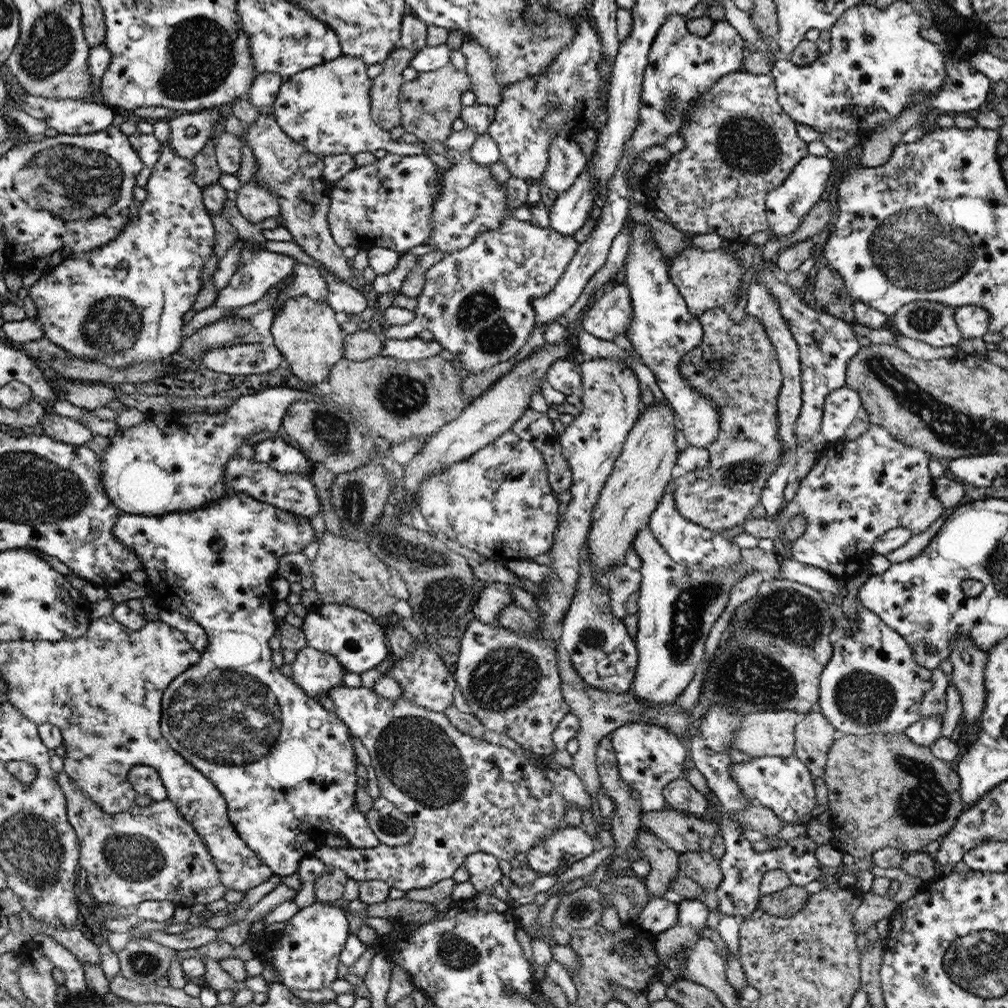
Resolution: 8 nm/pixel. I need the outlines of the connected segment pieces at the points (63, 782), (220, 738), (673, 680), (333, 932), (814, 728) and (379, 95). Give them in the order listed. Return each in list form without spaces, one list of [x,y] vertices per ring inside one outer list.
[[[60,771],[56,780],[65,794],[68,819],[81,839],[81,863],[86,870],[89,891],[95,903],[129,907],[148,900],[166,899],[180,907],[192,907],[194,904],[207,905],[224,898],[227,890],[209,847],[169,798],[153,801],[146,806],[134,804],[128,811],[110,814],[92,797],[88,797],[66,771]]]
[[[246,493],[232,494],[222,500],[216,500],[206,508],[198,508],[192,512],[170,512],[164,516],[136,516],[134,514],[122,514],[118,519],[113,532],[117,540],[130,550],[136,552],[142,558],[142,568],[146,574],[146,585],[152,590],[152,598],[158,608],[162,611],[180,612],[190,620],[196,620],[204,632],[208,634],[208,643],[201,660],[194,664],[189,671],[182,672],[177,679],[166,688],[165,695],[161,701],[161,733],[165,739],[186,760],[190,761],[194,767],[201,770],[209,780],[220,790],[221,796],[228,802],[229,819],[233,821],[241,839],[249,845],[259,857],[261,857],[271,869],[273,874],[288,876],[298,870],[302,859],[314,854],[319,848],[325,845],[327,835],[333,832],[340,832],[349,842],[349,846],[356,848],[374,848],[381,842],[374,834],[368,824],[366,815],[356,810],[356,790],[358,790],[358,776],[354,776],[358,758],[354,754],[352,745],[352,733],[344,721],[335,712],[329,712],[320,702],[308,696],[296,682],[292,682],[286,676],[280,674],[280,670],[274,668],[272,664],[272,648],[269,640],[274,634],[274,622],[272,622],[272,612],[256,612],[260,604],[266,600],[272,600],[274,590],[270,588],[270,582],[276,576],[278,570],[278,560],[280,556],[290,553],[301,553],[310,542],[316,538],[316,530],[310,523],[311,519],[302,515],[295,515],[290,511],[285,511],[268,504],[265,501],[256,500]]]
[[[649,526],[638,532],[631,552],[638,553],[642,559],[635,638],[638,665],[632,690],[646,703],[672,703],[694,680],[705,657],[705,640],[710,628],[726,608],[732,586],[744,580],[751,568],[734,565],[704,571],[678,564],[666,554]]]
[[[316,902],[303,908],[286,922],[284,931],[274,933],[270,940],[260,940],[248,950],[266,964],[273,964],[282,975],[282,984],[300,990],[322,990],[332,988],[336,980],[336,966],[342,948],[348,942],[348,922],[344,910],[334,904]]]
[[[809,712],[795,727],[795,754],[813,778],[823,778],[828,751],[838,734],[821,712]]]
[[[398,45],[382,63],[382,73],[373,80],[370,114],[382,130],[389,131],[401,125],[399,92],[405,82],[402,74],[409,66],[412,56],[412,50]]]

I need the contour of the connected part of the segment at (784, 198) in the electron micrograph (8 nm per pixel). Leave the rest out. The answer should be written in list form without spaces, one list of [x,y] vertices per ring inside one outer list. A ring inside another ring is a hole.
[[[808,154],[796,164],[794,171],[786,181],[776,189],[770,189],[765,197],[765,212],[769,232],[776,237],[790,237],[798,228],[798,224],[810,210],[821,200],[826,183],[833,168],[831,156],[812,156]]]

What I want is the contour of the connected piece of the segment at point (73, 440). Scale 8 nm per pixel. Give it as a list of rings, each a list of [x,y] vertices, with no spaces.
[[[46,413],[41,420],[44,435],[54,440],[64,441],[65,444],[85,446],[93,437],[93,432],[82,423],[56,413]]]

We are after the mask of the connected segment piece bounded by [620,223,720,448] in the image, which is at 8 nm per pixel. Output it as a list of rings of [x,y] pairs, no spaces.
[[[629,223],[627,232],[629,234],[629,250],[625,258],[625,266],[620,277],[620,281],[628,286],[630,290],[630,305],[632,308],[632,325],[630,330],[626,331],[625,336],[632,344],[632,349],[638,353],[638,358],[648,366],[656,377],[656,384],[662,390],[664,396],[671,404],[678,423],[688,444],[698,448],[708,448],[708,445],[716,439],[720,431],[720,412],[718,406],[712,400],[706,400],[698,390],[694,390],[680,374],[680,361],[682,357],[700,345],[704,332],[699,320],[694,318],[686,307],[686,302],[682,298],[674,282],[670,280],[668,274],[669,267],[664,263],[666,256],[662,253],[659,244],[655,240],[655,235],[650,226],[643,223]]]

